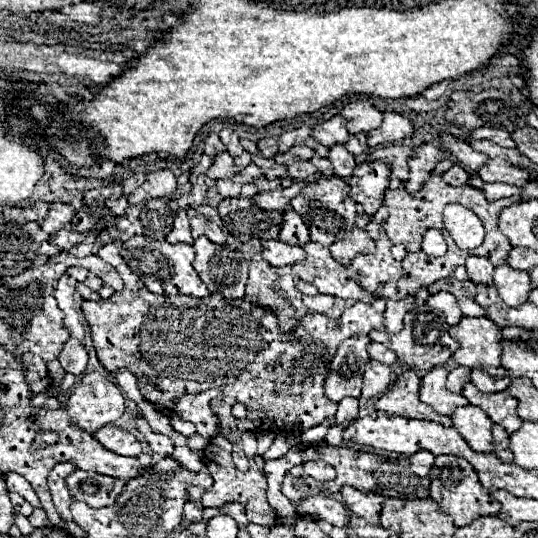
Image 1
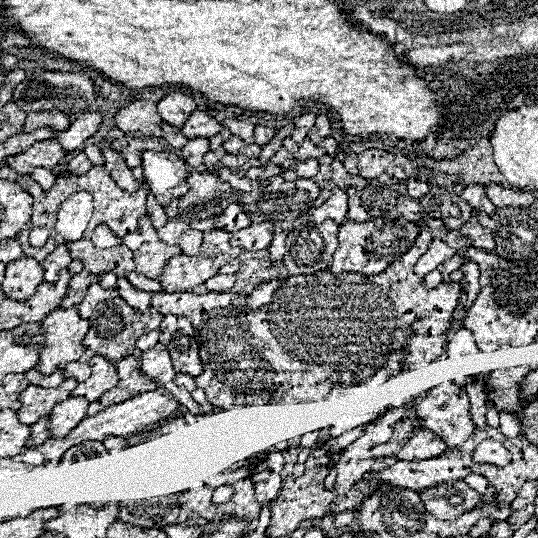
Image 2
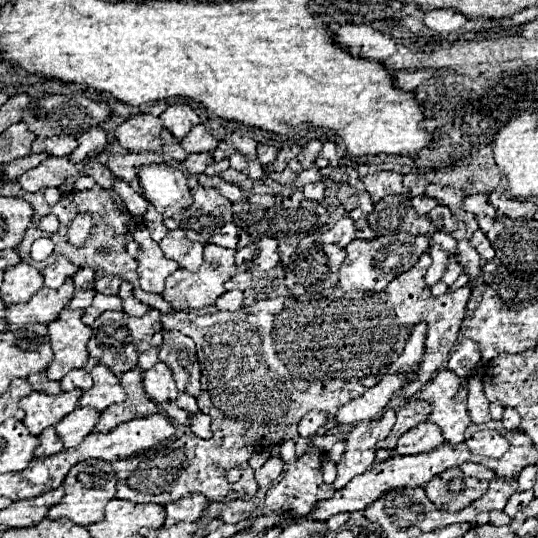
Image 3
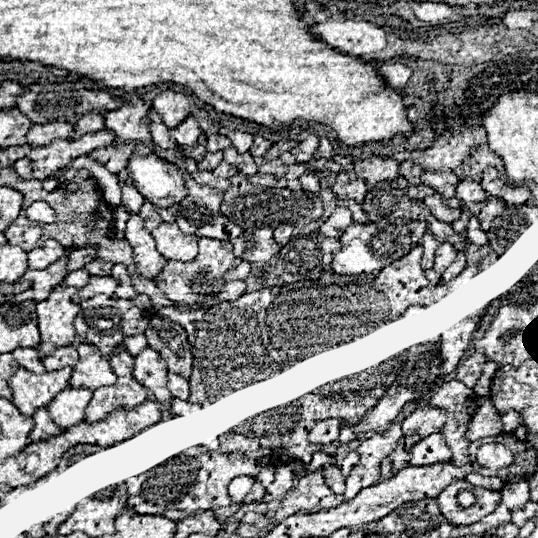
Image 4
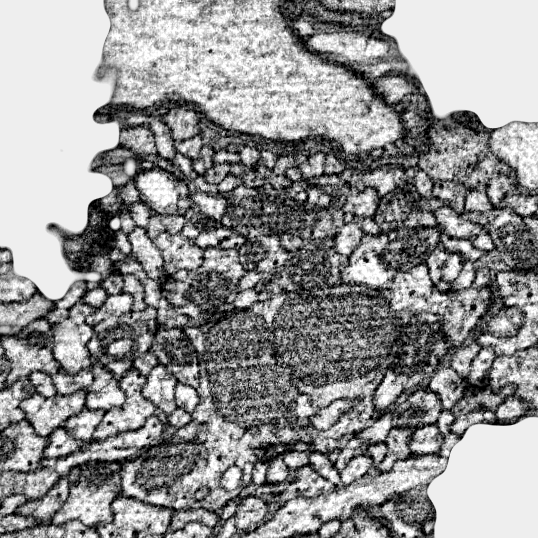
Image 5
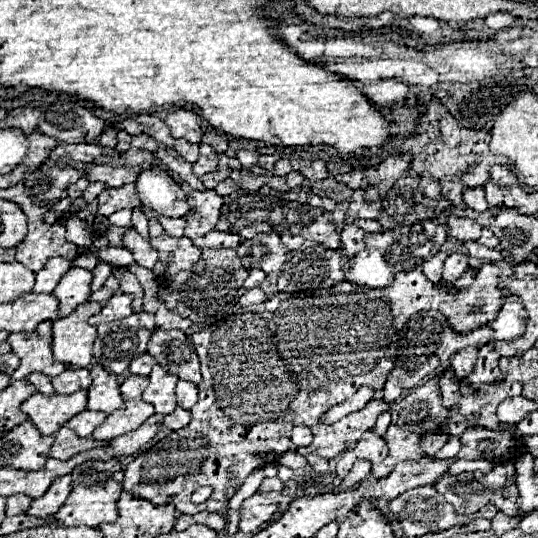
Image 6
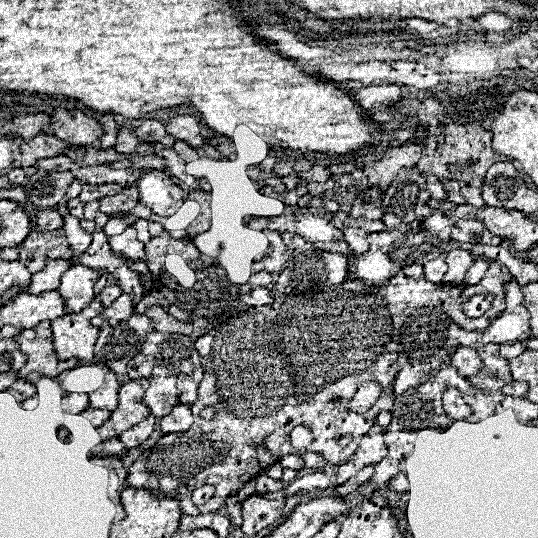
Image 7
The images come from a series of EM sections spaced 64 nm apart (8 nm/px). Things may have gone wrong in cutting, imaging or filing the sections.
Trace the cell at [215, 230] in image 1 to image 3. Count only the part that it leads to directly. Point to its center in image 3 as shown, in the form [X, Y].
[343, 233]

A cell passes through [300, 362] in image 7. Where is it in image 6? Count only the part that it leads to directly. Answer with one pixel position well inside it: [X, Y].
[280, 365]

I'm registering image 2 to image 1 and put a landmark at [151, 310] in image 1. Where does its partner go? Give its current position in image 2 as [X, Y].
[383, 294]

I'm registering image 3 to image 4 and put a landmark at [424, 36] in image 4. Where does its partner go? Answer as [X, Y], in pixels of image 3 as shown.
[431, 47]

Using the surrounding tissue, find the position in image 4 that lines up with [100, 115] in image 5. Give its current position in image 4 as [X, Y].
[90, 99]

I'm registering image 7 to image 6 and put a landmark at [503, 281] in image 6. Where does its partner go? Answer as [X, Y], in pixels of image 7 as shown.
[503, 281]

